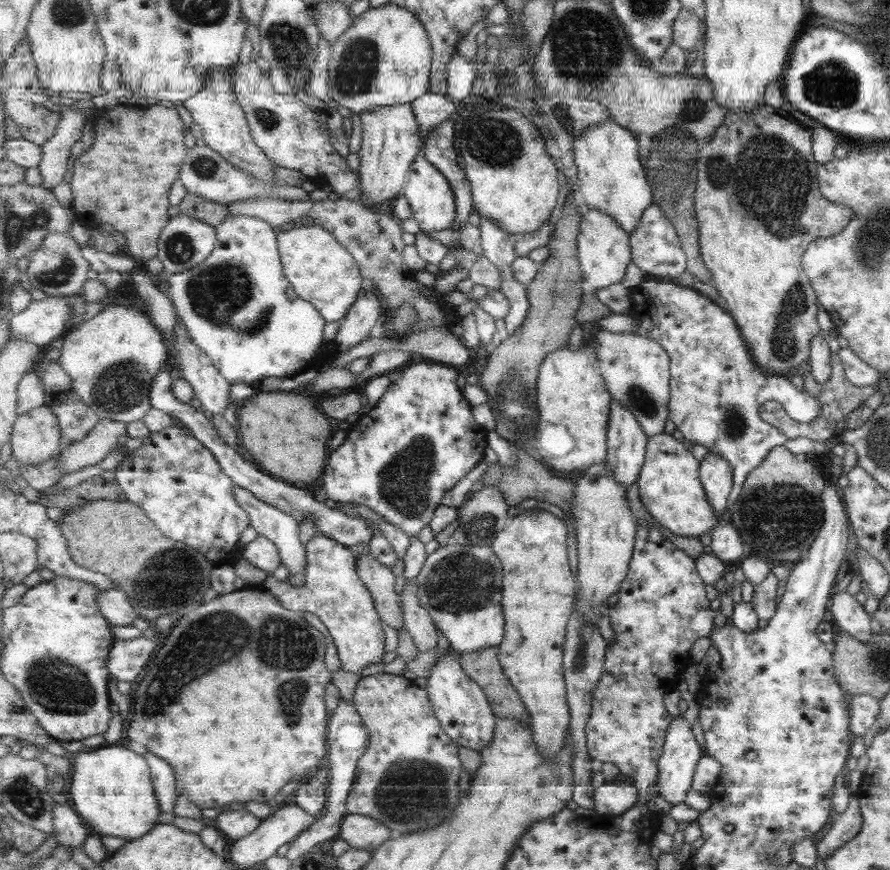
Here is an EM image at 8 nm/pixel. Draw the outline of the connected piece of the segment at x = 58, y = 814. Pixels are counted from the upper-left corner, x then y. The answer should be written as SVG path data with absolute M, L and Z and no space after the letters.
M57 804L53 811L53 824L56 830L54 838L58 844L65 846L67 850L72 848L82 849L85 840L93 832L82 820L76 810L69 805Z

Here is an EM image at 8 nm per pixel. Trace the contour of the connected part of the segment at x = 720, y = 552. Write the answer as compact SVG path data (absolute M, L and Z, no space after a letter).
M731 524L715 527L711 536L711 551L723 563L735 563L743 560L743 540L735 526Z

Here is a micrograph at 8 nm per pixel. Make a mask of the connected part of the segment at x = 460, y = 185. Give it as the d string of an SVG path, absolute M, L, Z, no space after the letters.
M451 118L431 131L429 139L424 140L422 152L449 179L455 191L457 216L452 228L465 226L469 222L469 214L475 209L474 198L472 183L459 164L459 154L455 150L455 124Z

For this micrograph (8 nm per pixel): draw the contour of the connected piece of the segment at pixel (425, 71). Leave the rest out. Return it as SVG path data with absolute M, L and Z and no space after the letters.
M391 2L369 9L332 48L331 104L361 115L380 106L412 103L430 91L433 55L429 32L415 14Z

